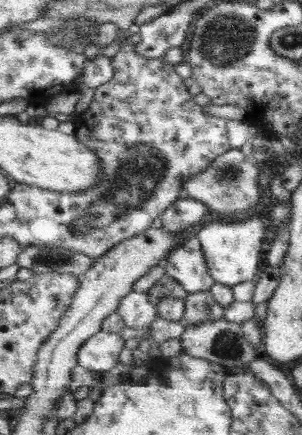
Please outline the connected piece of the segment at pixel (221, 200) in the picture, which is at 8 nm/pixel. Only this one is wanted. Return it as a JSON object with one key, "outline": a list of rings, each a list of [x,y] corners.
{"outline":[[[241,148],[229,149],[225,154],[218,156],[205,170],[191,175],[181,191],[181,197],[192,198],[204,202],[212,215],[221,214],[224,218],[243,218],[245,210],[251,214],[255,204],[261,200],[259,192],[259,168],[247,160]]]}

